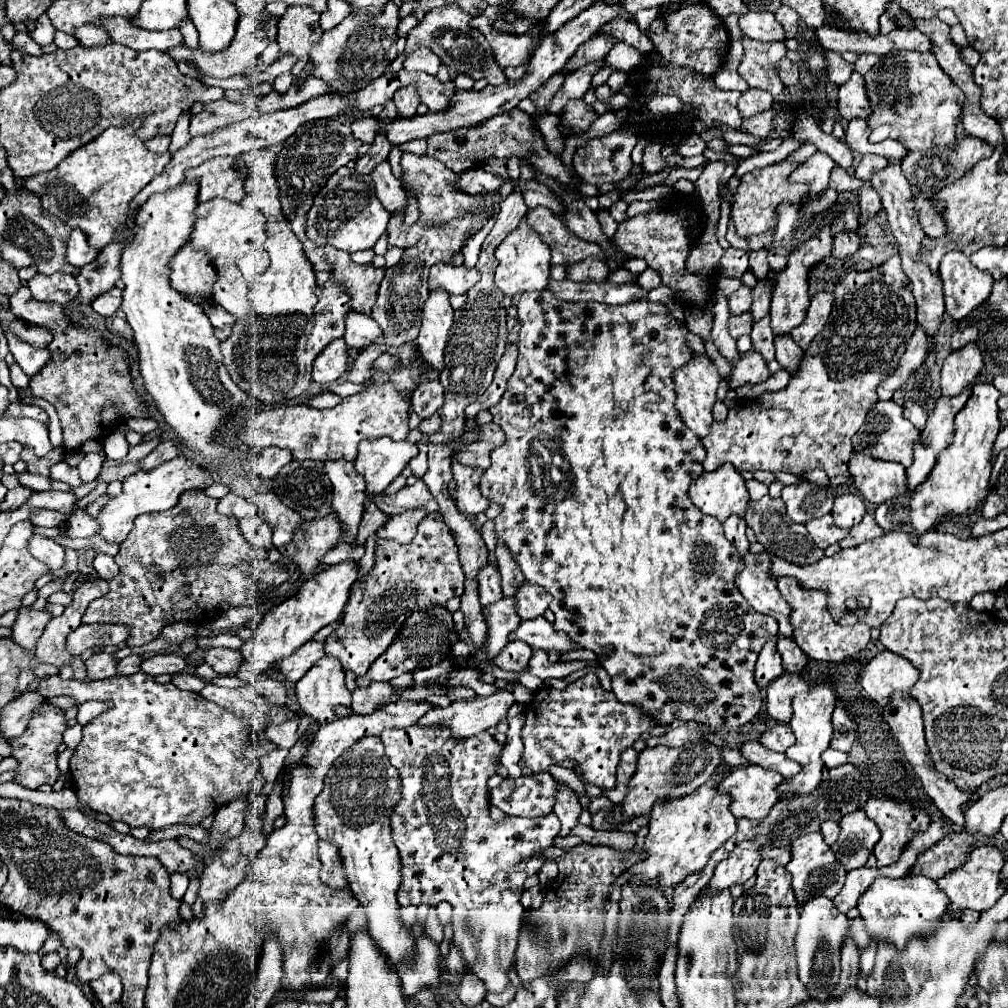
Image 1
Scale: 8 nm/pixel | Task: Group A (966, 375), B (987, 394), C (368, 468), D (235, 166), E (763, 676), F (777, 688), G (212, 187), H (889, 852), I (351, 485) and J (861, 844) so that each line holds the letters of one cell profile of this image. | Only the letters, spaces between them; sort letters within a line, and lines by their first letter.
A
B
C
D G
E
F
H
I
J

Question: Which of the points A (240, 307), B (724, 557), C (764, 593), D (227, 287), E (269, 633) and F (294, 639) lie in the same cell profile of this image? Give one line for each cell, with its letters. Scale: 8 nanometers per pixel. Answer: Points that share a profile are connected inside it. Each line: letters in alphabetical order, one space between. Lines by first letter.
A D
B
C
E F

